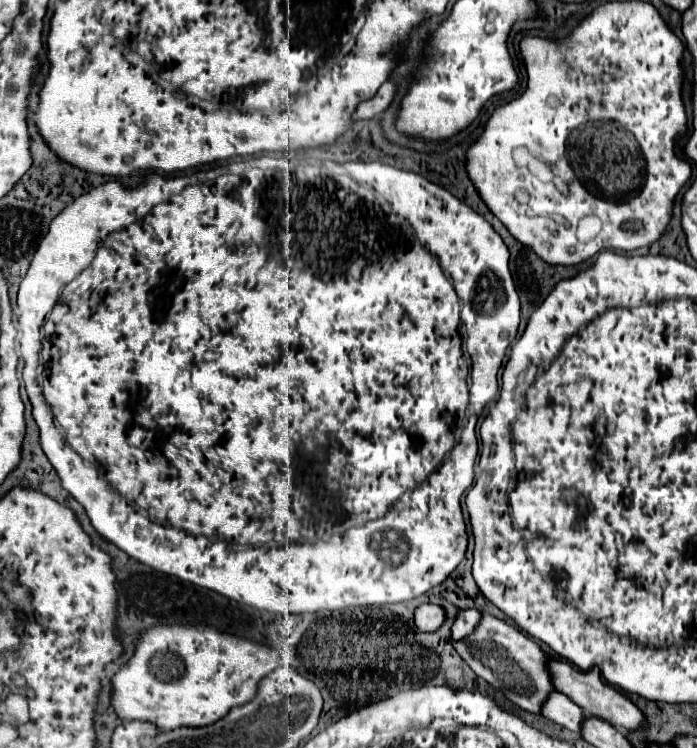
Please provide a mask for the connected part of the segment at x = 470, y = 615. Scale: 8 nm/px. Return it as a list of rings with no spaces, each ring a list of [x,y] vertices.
[[[462,610],[458,616],[456,616],[456,622],[452,626],[452,638],[454,640],[464,640],[466,636],[470,636],[478,624],[480,624],[480,618],[482,618],[482,612],[480,610]]]

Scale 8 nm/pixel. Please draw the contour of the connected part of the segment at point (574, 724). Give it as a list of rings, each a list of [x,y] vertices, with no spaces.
[[[552,692],[550,698],[546,700],[546,704],[542,706],[542,714],[546,718],[550,718],[552,722],[572,730],[572,732],[580,732],[582,730],[582,722],[586,718],[584,710],[574,704],[566,694],[562,692]]]

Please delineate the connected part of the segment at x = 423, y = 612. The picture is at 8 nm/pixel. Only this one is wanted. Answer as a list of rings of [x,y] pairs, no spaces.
[[[422,604],[416,608],[416,628],[422,632],[436,632],[446,620],[446,610],[438,604]]]

